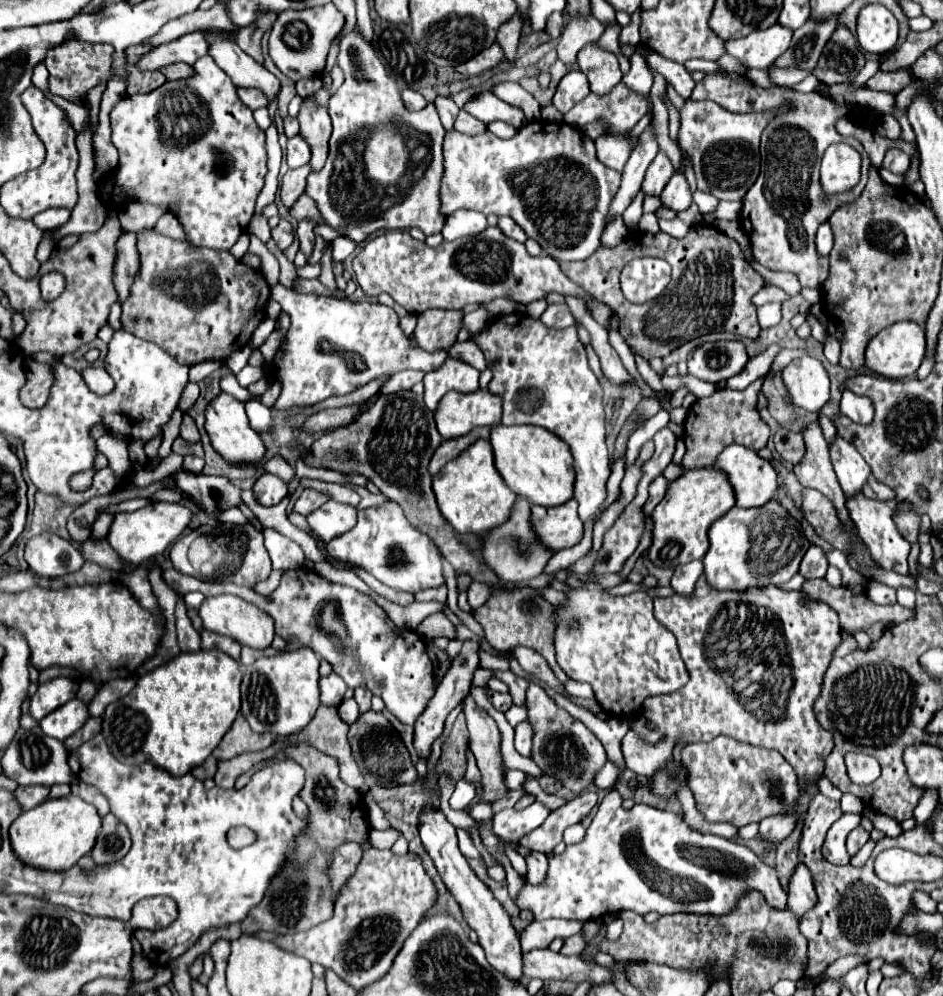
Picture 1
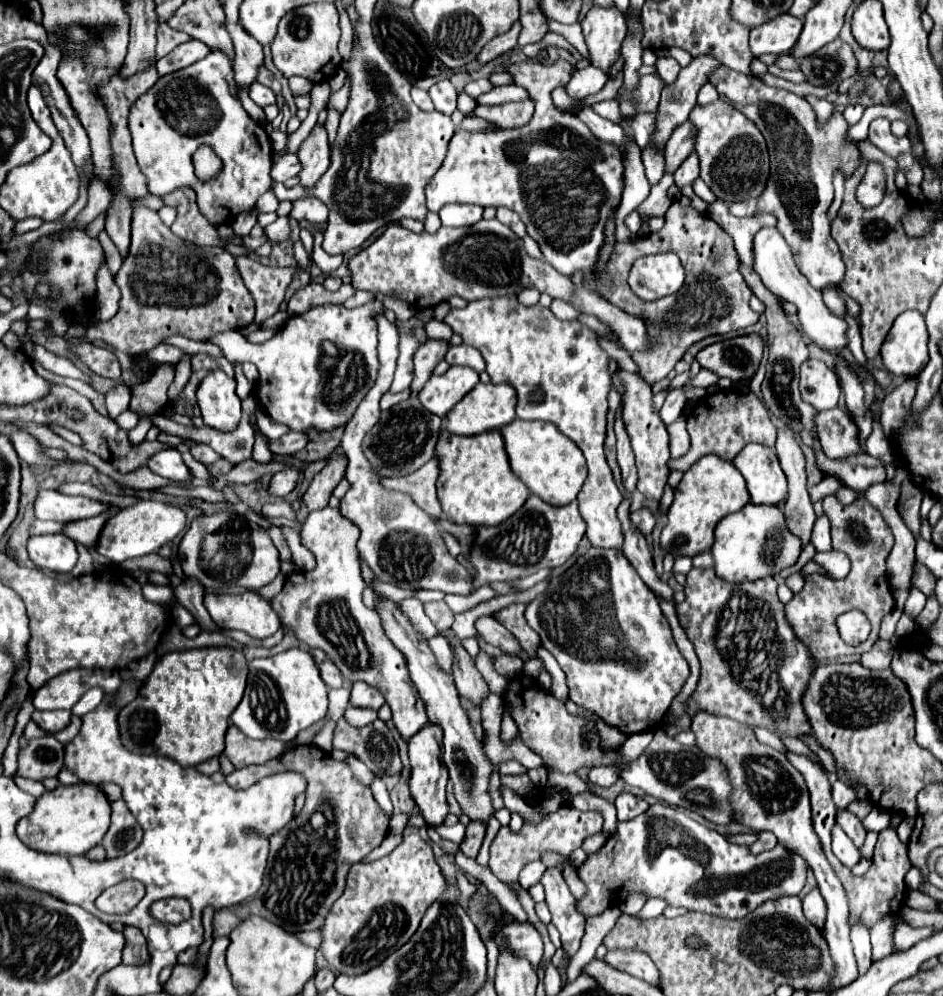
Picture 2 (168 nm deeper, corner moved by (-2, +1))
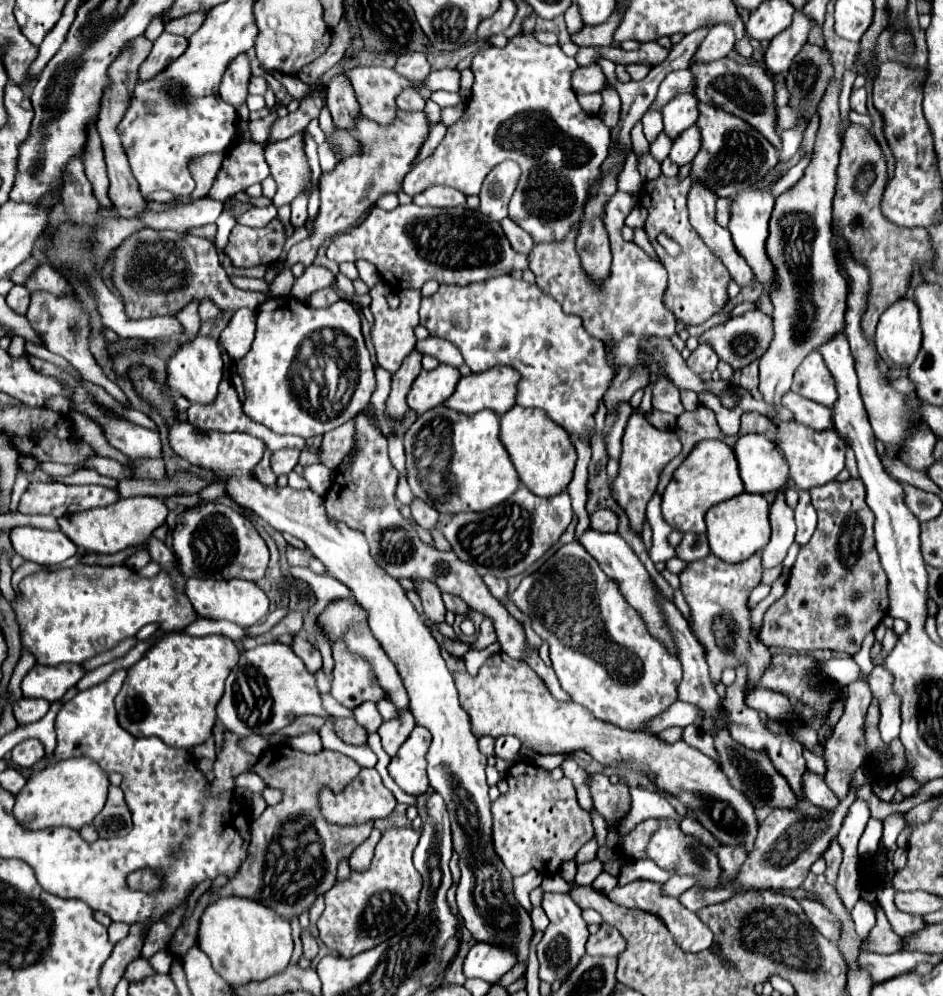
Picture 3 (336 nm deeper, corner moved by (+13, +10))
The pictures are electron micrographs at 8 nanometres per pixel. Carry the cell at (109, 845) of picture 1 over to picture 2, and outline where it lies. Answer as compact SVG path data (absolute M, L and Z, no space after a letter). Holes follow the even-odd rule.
M121 799L115 801L111 807L113 807L111 827L105 833L101 845L105 847L107 857L121 857L135 849L135 845L139 845L143 833L139 829L139 823L135 821L127 805L123 805Z

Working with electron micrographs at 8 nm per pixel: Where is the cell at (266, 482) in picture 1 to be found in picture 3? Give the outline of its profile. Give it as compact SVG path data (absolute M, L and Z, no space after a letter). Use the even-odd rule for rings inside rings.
M280 448L272 454L272 470L276 476L290 474L292 468L298 464L300 450L298 448Z

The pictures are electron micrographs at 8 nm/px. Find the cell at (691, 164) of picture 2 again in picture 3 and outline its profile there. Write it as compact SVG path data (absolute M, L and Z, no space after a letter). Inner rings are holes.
M694 124L694 126L686 128L684 132L680 132L680 136L674 140L672 150L670 150L670 158L678 166L684 166L694 160L698 150L700 150L700 128Z

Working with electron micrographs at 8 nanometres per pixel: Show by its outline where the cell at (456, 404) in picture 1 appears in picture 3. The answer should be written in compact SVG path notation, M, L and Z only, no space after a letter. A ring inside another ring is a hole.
M496 366L480 374L468 374L460 378L456 392L446 400L446 406L468 416L484 408L490 408L502 416L516 404L518 382L520 374L508 366Z

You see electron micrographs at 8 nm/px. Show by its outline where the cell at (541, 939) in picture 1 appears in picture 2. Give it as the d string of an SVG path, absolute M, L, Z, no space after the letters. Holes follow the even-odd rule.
M513 921L509 925L505 925L499 933L499 939L495 939L497 943L501 943L501 937L509 937L509 947L519 955L529 959L529 963L533 967L537 967L541 963L543 957L543 939L541 933L537 931L537 927L529 921Z

